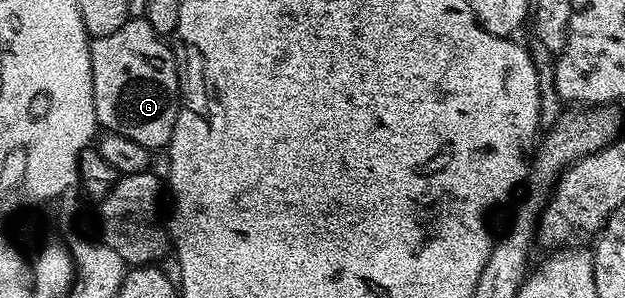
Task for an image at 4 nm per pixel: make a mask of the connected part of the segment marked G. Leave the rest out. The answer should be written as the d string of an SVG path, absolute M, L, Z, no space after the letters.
M142 16L129 17L118 32L110 32L110 36L91 39L90 60L92 61L92 95L96 109L96 121L105 131L121 134L138 144L149 148L167 147L172 139L176 117L182 105L182 74L178 69L178 58L172 55L165 39L150 28L150 24Z

